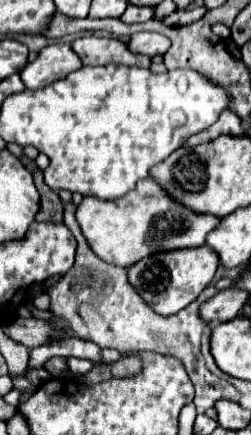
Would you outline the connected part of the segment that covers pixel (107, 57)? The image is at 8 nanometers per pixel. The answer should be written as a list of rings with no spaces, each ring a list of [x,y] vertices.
[[[81,37],[75,39],[71,47],[81,57],[83,65],[109,65],[109,63],[123,63],[135,67],[151,65],[149,55],[131,53],[123,41],[113,37]]]

